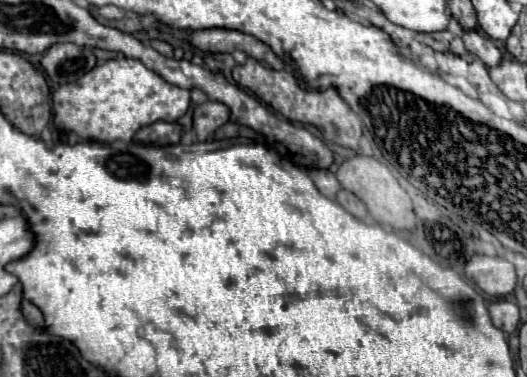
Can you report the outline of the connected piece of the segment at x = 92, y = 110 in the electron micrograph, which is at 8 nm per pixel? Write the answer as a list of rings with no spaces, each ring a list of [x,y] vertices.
[[[122,58],[106,60],[92,72],[84,74],[80,80],[60,86],[52,94],[52,108],[54,126],[60,132],[74,132],[82,140],[102,144],[114,140],[130,142],[134,134],[148,124],[158,120],[176,122],[182,118],[190,108],[190,92],[168,84],[156,72],[148,70],[140,60]]]

